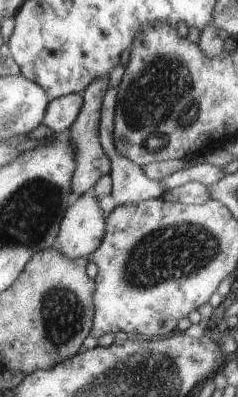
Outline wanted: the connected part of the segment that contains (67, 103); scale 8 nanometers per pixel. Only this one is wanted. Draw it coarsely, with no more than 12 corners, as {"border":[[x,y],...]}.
{"border":[[81,93],[51,100],[42,124],[67,133],[82,107]]}

